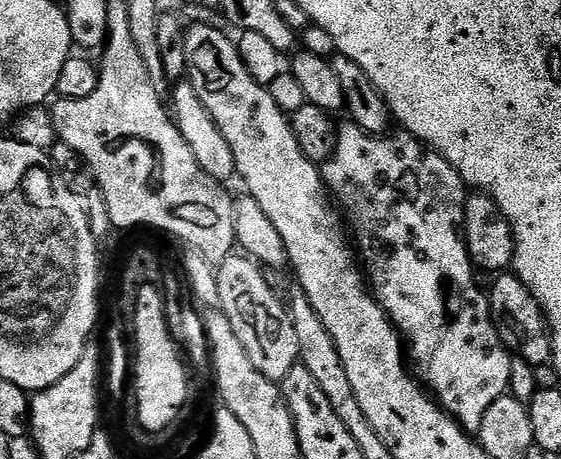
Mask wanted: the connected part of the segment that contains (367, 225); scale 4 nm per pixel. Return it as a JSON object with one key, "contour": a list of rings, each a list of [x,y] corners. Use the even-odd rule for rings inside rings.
{"contour":[[[353,122],[346,123],[338,125],[337,146],[330,158],[321,165],[323,183],[326,184],[328,193],[337,201],[338,207],[345,213],[345,220],[353,233],[353,240],[357,245],[357,252],[361,257],[361,264],[365,269],[369,287],[379,305],[386,310],[388,318],[395,326],[395,331],[399,333],[406,351],[409,353],[409,360],[413,368],[413,363],[415,363],[416,369],[414,368],[414,371],[417,373],[418,379],[426,385],[430,395],[434,397],[439,407],[459,421],[459,425],[462,426],[464,432],[478,434],[481,430],[481,422],[485,422],[485,413],[489,411],[489,406],[493,406],[493,402],[497,402],[497,398],[508,395],[509,374],[511,373],[513,356],[507,345],[504,344],[503,339],[499,337],[495,319],[491,317],[491,301],[488,293],[484,289],[482,292],[479,289],[478,282],[475,281],[477,269],[471,262],[471,254],[467,249],[467,239],[463,236],[463,219],[465,218],[469,189],[464,184],[461,174],[445,157],[439,155],[438,152],[431,151],[427,145],[416,140],[414,136],[410,134],[402,134],[403,136],[391,136],[392,134],[370,136],[361,126],[357,126]]]}

